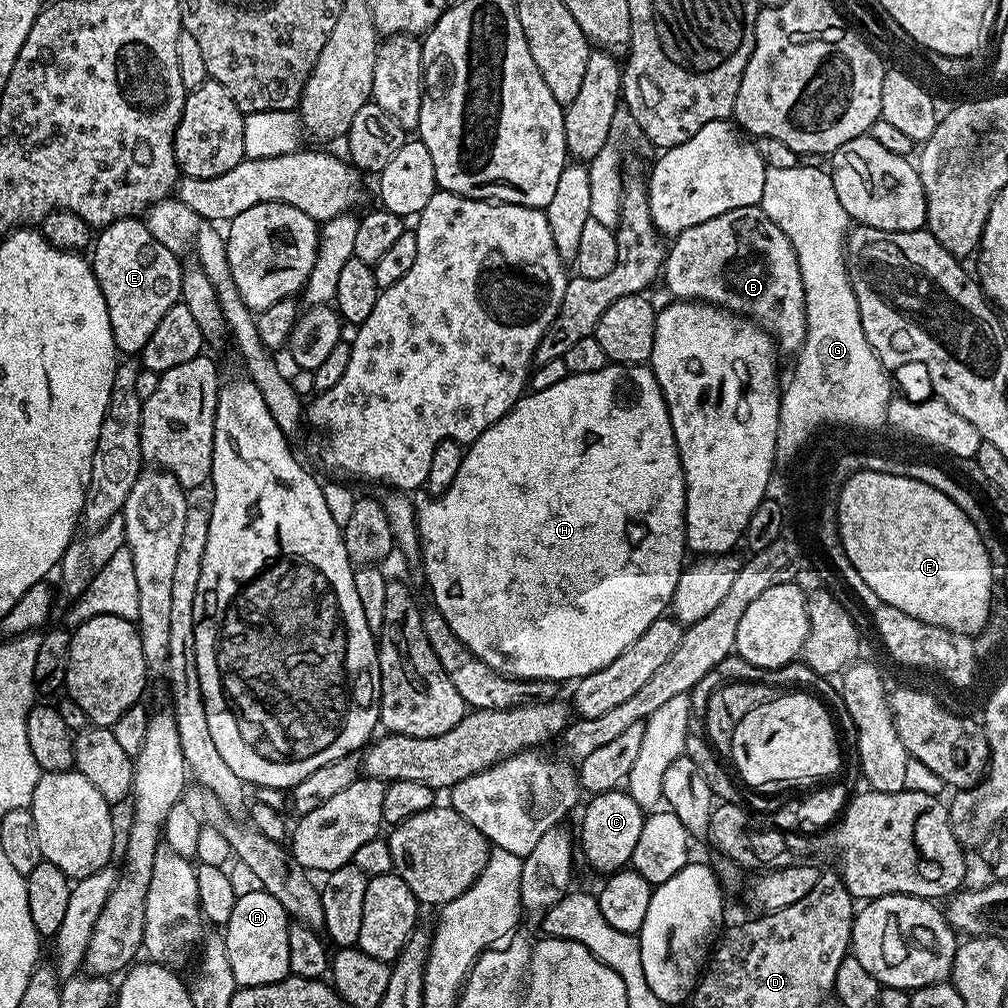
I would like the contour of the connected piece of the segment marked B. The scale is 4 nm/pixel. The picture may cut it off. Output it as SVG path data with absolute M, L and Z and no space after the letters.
M742 206L719 212L714 218L690 226L671 241L664 258L662 284L669 288L677 300L698 300L726 308L738 316L756 321L776 342L781 353L799 353L804 345L806 330L806 294L794 246L782 230L758 206Z

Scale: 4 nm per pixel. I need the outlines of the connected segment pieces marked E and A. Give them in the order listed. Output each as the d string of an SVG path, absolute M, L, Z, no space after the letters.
M143 219L119 220L99 229L90 249L90 263L98 286L102 290L102 298L106 298L106 310L110 314L114 342L121 353L143 353L146 342L150 342L154 330L158 330L158 322L166 318L166 310L170 310L170 306L174 306L180 300L182 264L181 261L176 260L179 260L177 253L166 250L166 246L162 246L162 242L158 242L158 238L150 234L147 223Z
M263 891L235 897L230 907L228 925L222 929L222 935L226 942L226 954L230 958L230 970L234 970L236 987L266 986L270 982L285 980L290 974L290 917L282 902L278 902L274 894Z

